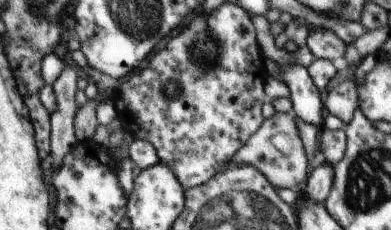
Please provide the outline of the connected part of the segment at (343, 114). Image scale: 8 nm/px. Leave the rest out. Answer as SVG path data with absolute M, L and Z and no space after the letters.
M353 79L343 81L331 91L323 93L323 107L329 111L329 115L341 119L345 125L351 123L355 117L355 111L359 109L359 97L357 97L357 87Z

